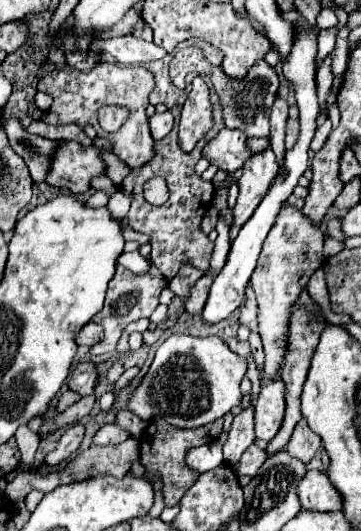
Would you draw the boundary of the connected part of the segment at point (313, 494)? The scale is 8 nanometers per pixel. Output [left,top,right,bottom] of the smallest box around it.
[295,471,343,511]

